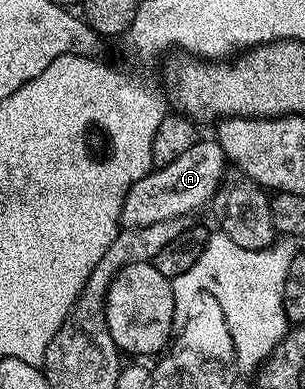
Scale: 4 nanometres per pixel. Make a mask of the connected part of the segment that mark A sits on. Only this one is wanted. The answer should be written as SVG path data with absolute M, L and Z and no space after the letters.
M200 139L193 147L189 147L189 151L185 151L185 155L173 159L173 163L152 168L151 172L137 179L137 183L133 183L125 195L119 220L126 228L140 229L165 219L187 217L194 209L202 205L204 208L210 202L228 168L227 156L218 140Z

